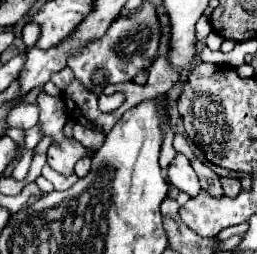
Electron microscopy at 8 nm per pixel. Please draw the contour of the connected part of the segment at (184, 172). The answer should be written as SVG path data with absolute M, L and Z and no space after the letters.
M176 154L174 160L170 162L168 170L168 180L172 186L176 186L178 190L190 194L190 196L196 196L196 192L200 192L200 184L198 184L198 176L196 172L192 170L190 166L190 160L184 156L184 154Z

